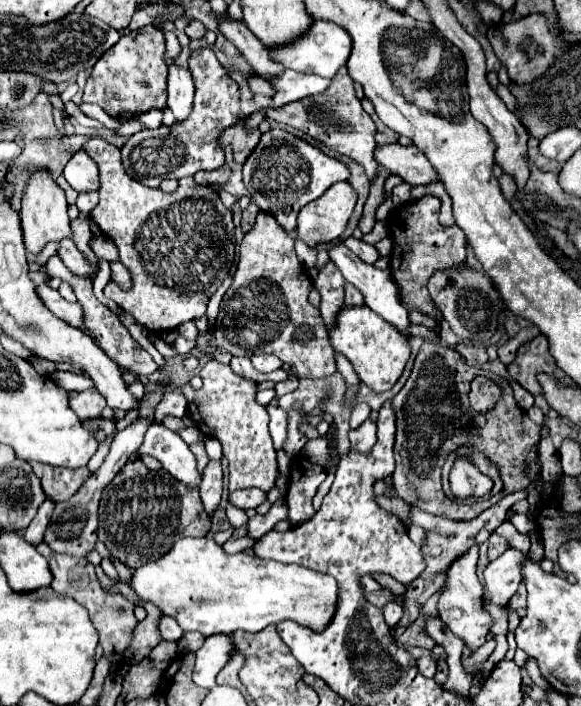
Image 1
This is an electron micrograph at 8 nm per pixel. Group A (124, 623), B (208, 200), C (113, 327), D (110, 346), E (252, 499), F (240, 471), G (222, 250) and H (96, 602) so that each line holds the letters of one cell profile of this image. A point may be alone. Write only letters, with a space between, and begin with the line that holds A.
A H
B G
C D
E
F

